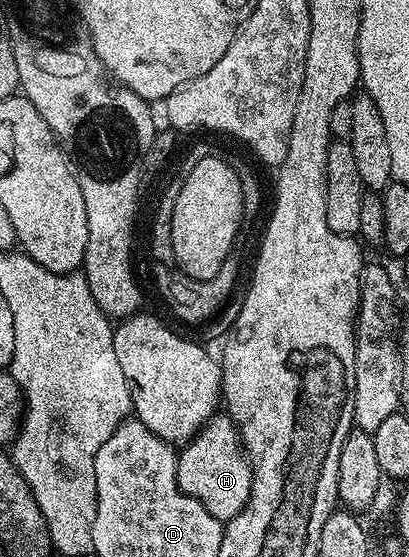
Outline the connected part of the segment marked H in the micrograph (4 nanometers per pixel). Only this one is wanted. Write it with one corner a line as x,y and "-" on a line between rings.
215,415
178,452
177,485
187,495
198,497
222,523
235,519
249,502
253,467
239,440
237,424
228,415

